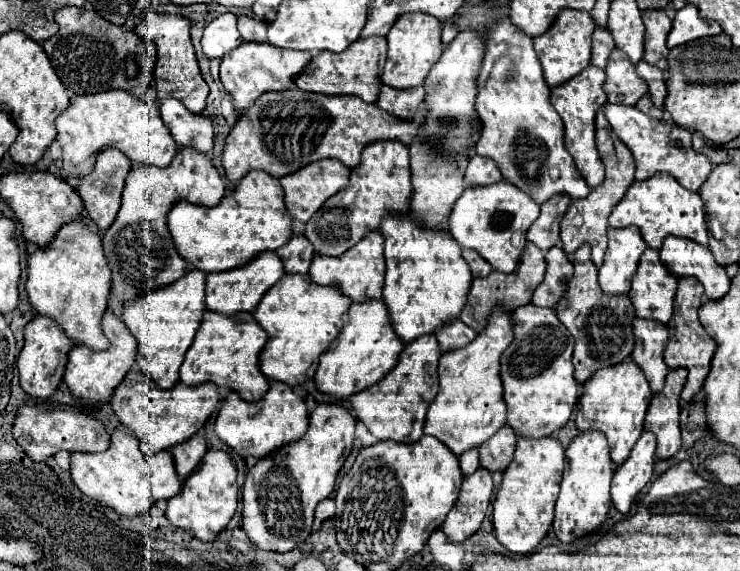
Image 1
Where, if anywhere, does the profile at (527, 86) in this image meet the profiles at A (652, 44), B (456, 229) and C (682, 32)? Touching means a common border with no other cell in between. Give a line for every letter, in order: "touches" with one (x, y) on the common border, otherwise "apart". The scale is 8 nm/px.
A: apart
B: touches (508, 180)
C: apart

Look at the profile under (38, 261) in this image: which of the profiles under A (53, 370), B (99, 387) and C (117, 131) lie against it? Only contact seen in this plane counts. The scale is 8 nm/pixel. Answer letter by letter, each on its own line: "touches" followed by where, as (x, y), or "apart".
A: touches (58, 326)
B: touches (104, 336)
C: apart

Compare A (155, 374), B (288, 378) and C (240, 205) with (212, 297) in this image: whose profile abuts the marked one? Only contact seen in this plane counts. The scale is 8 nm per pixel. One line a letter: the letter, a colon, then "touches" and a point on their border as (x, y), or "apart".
A: touches (204, 292)
B: touches (266, 292)
C: touches (243, 264)

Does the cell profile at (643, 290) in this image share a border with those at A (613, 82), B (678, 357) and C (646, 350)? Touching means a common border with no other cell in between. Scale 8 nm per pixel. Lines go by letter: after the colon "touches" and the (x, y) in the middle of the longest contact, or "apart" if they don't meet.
A: apart
B: touches (673, 301)
C: touches (652, 319)

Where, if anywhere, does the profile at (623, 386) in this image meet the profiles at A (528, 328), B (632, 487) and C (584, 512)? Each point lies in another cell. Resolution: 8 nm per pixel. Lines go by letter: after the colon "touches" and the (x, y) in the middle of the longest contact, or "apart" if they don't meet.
A: touches (577, 402)
B: touches (631, 450)
C: touches (607, 443)

